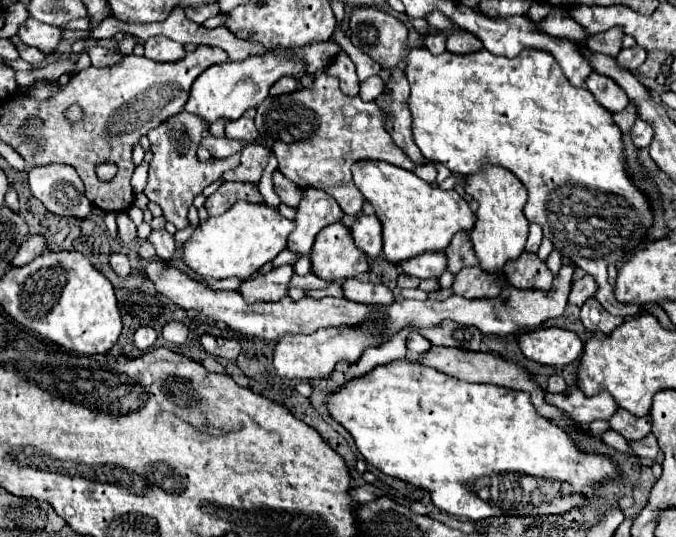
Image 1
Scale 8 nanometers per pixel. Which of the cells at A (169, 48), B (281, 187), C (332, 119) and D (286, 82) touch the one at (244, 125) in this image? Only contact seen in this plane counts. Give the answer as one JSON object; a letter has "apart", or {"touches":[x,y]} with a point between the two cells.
{"A":"apart","B":"apart","C":{"touches":[255,125]},"D":"apart"}

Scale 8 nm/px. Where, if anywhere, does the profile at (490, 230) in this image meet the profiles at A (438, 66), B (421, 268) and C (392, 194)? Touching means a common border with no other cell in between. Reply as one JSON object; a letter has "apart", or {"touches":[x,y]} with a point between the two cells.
{"A":{"touches":[516,177]},"B":"apart","C":{"touches":[475,223]}}

